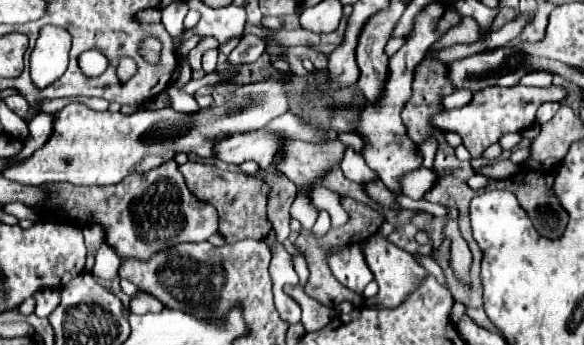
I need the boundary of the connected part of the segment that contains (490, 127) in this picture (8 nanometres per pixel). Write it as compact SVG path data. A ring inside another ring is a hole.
M514 85L514 87L492 87L492 89L482 89L480 93L474 93L474 99L470 105L454 111L444 111L434 117L432 125L440 127L444 131L454 131L462 137L464 147L470 151L472 157L480 157L486 147L492 143L498 143L498 139L504 133L520 133L534 125L536 121L536 111L542 103L546 101L562 101L568 97L568 91L562 85L550 85L550 87L524 87L524 85Z

